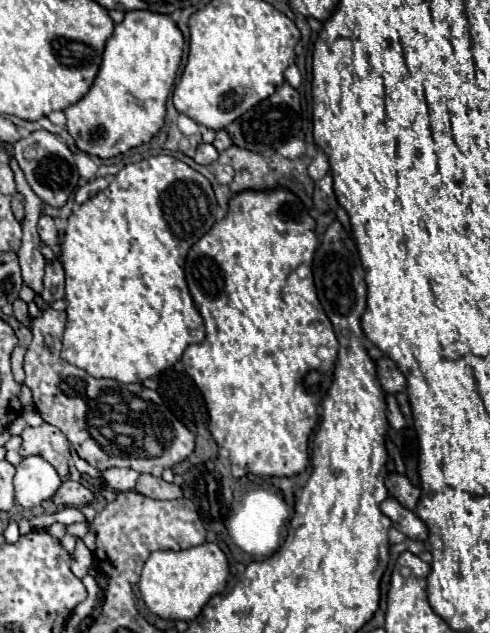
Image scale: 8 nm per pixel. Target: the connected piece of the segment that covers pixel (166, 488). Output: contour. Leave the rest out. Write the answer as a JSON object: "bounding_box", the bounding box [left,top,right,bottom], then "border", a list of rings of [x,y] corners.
{"bounding_box":[135,474,181,500],"border":[[[141,474],[137,480],[135,490],[143,496],[155,498],[155,500],[173,500],[173,498],[181,498],[181,488],[175,484],[165,482],[163,478],[151,476],[151,474]]]}

